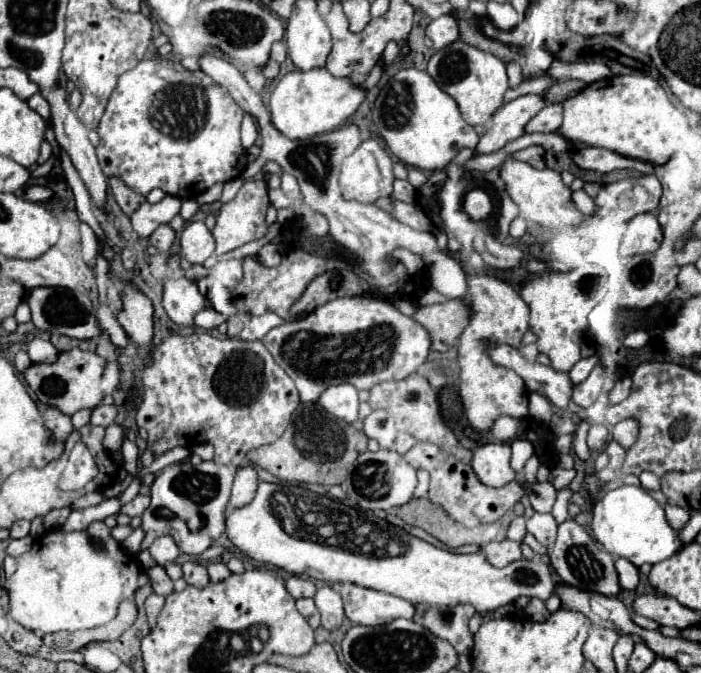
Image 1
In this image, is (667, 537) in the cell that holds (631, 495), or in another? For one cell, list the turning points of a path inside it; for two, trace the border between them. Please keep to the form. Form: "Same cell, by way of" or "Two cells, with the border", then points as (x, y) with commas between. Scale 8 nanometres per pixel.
Same cell, by way of (651, 533)

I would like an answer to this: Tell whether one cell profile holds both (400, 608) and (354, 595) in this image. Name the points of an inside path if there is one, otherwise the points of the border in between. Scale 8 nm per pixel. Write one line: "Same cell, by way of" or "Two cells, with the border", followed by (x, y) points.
Same cell, by way of (367, 604)

